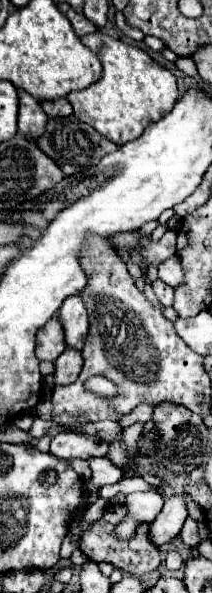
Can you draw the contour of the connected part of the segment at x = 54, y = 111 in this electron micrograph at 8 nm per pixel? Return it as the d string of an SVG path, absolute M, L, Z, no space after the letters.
M59 99L59 101L41 101L43 111L49 117L69 117L73 113L71 103L67 99Z

